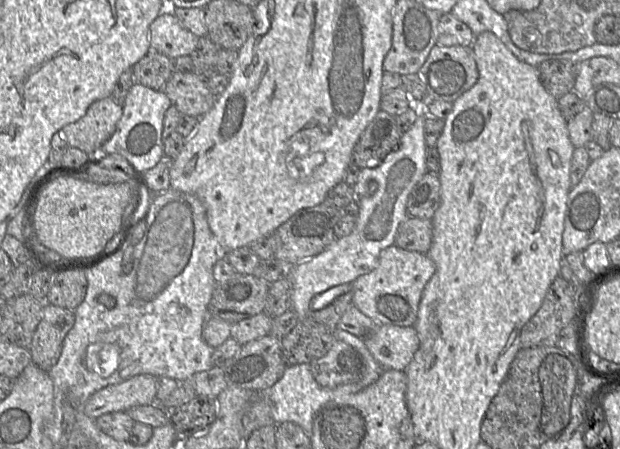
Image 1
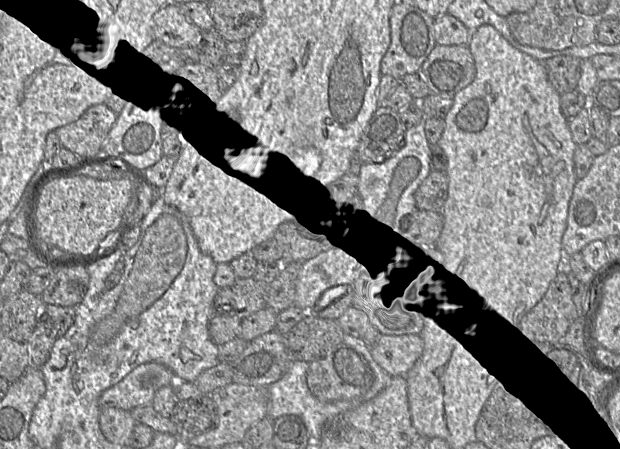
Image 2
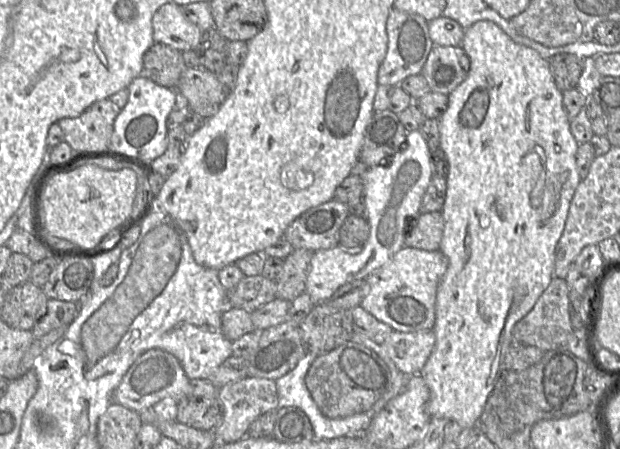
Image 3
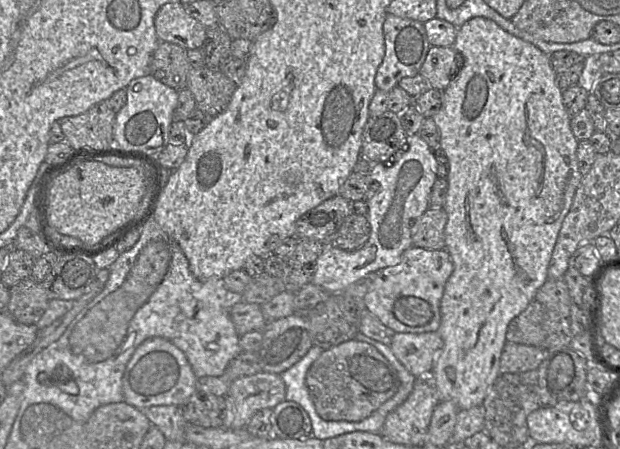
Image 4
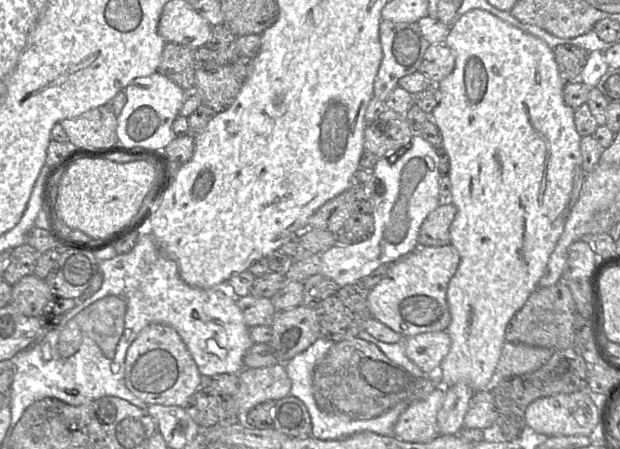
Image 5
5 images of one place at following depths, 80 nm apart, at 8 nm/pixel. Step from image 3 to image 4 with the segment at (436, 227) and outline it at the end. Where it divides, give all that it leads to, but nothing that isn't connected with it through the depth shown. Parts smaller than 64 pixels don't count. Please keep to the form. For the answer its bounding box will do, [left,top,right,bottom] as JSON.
[412,208,447,249]

